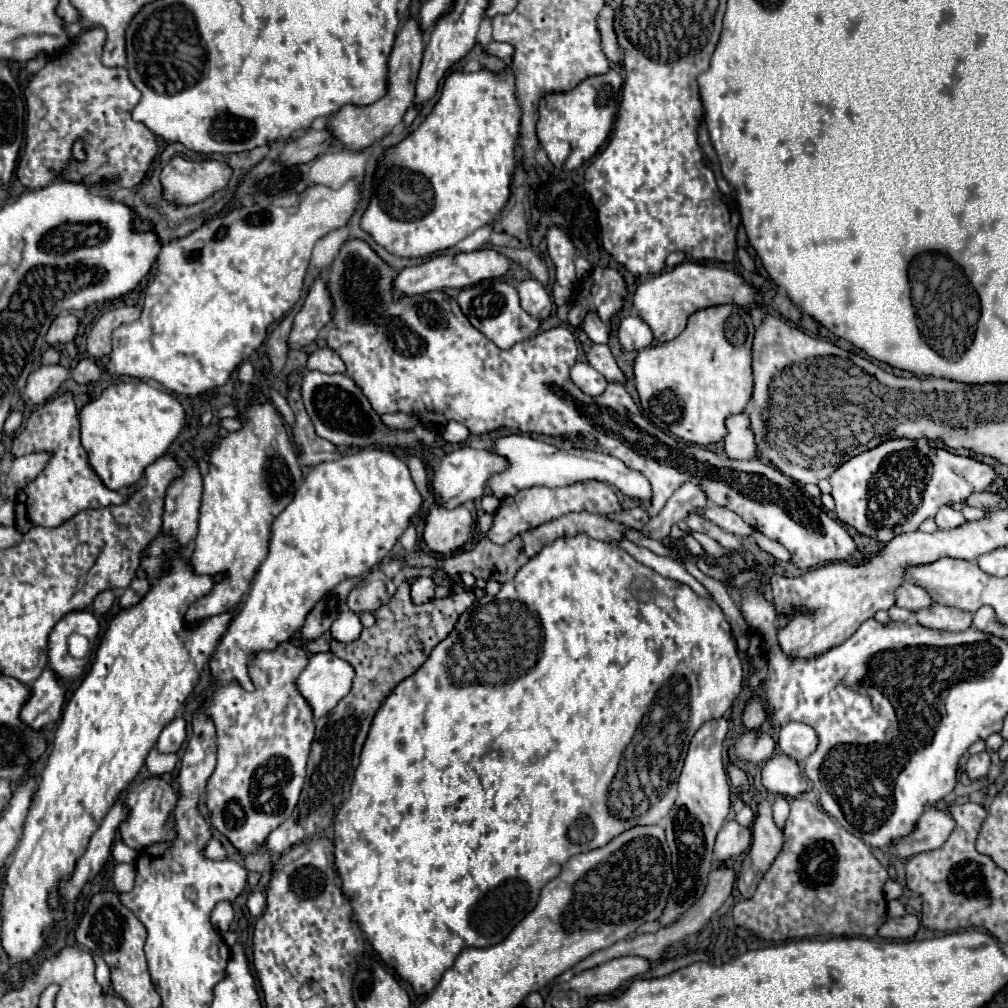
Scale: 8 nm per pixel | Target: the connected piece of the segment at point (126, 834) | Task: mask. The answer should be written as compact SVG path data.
M159 776L143 780L141 784L137 784L135 788L129 790L129 794L125 798L125 804L129 806L131 814L119 826L119 832L121 832L121 838L123 838L123 842L127 846L141 852L151 844L175 840L175 820L171 818L171 812L173 812L173 808L177 804L177 794L171 788L171 784L167 784L167 780L163 780Z

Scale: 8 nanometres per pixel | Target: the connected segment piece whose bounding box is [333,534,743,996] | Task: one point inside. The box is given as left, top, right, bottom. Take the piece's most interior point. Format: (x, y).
(474, 788)

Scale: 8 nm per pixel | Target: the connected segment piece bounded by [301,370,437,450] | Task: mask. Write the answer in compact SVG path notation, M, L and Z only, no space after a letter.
M307 372L303 376L303 404L309 412L309 418L315 426L315 432L333 442L335 446L353 446L353 448L399 448L411 450L417 442L431 446L437 438L435 432L429 432L423 424L417 424L413 430L391 430L381 420L379 414L371 408L369 400L361 394L357 384L345 374L325 374L325 372Z

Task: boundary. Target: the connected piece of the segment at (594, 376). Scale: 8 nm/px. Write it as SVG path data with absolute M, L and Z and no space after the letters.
M577 362L571 368L571 380L589 396L599 396L607 388L607 380L587 362Z

